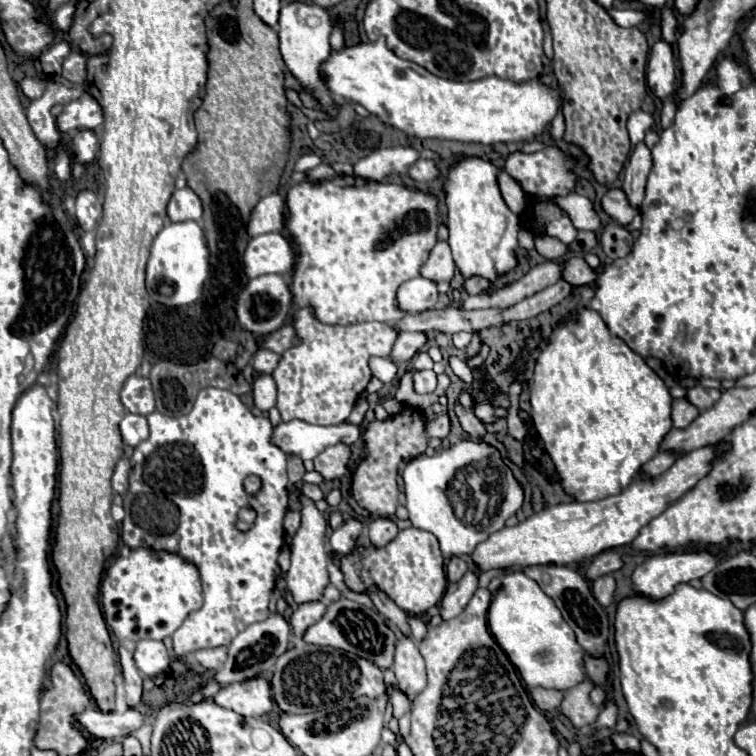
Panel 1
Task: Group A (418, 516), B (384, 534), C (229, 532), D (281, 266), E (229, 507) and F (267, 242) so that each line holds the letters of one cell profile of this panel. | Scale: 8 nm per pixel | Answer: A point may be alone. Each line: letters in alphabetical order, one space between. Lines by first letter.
A
B
C E
D F

